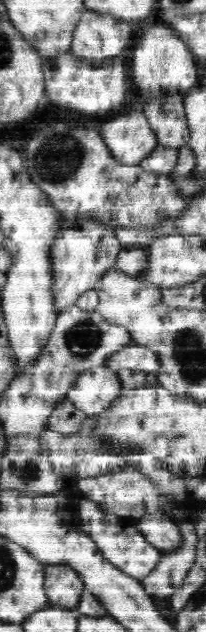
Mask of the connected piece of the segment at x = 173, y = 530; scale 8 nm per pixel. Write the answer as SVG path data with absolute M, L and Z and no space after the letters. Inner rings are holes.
M159 515L146 516L136 519L136 525L155 547L163 553L175 553L183 547L183 535L174 521L159 519Z

